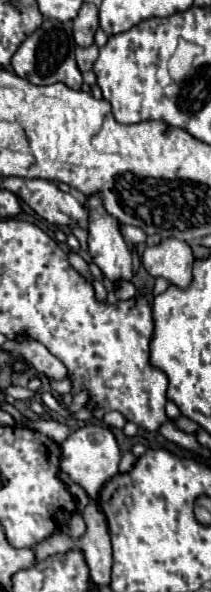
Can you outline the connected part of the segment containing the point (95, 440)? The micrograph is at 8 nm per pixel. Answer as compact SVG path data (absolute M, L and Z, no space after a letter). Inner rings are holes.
M91 423L87 427L81 427L73 431L67 437L67 441L61 443L61 471L67 473L75 485L83 487L83 491L87 491L91 499L97 499L99 491L103 489L103 483L107 483L107 479L119 473L119 461L121 461L119 445L113 433L103 425Z

